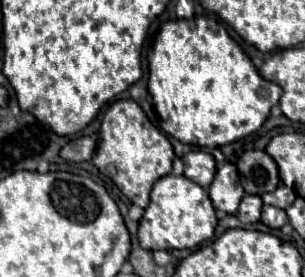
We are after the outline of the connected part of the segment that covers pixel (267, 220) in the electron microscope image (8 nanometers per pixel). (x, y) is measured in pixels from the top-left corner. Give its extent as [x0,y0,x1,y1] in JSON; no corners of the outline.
[261,206,287,228]

